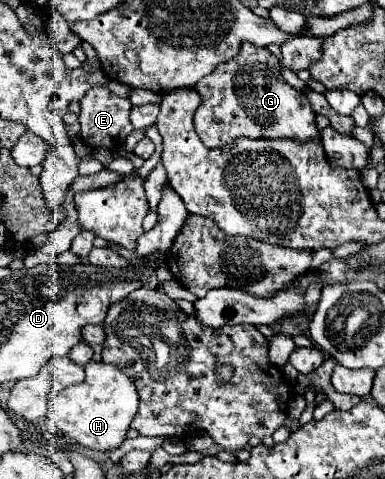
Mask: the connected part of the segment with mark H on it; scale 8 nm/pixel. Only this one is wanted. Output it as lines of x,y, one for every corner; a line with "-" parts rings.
91,360
85,364
85,380
73,384
49,398
47,426
55,432
65,434
83,448
95,452
111,452
125,442
129,424
137,412
139,396
133,380
117,366

